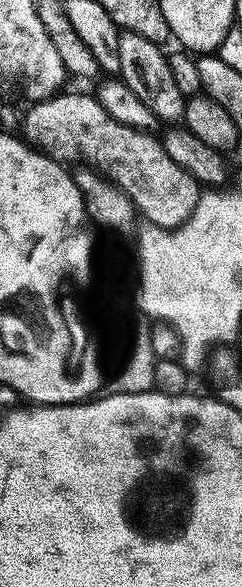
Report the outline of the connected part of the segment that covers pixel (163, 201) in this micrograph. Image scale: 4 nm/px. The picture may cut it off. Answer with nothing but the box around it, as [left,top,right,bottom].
[23,91,202,229]

